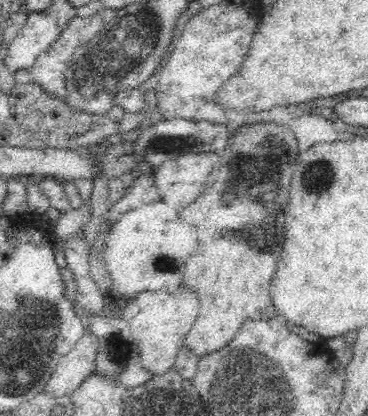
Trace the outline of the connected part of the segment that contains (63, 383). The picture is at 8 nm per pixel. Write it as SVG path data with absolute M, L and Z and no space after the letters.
M84 328L79 342L56 364L45 391L59 400L79 388L86 376L95 371L97 349L97 337L88 328Z

